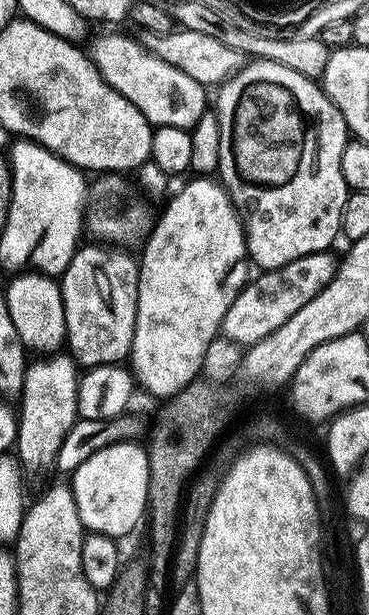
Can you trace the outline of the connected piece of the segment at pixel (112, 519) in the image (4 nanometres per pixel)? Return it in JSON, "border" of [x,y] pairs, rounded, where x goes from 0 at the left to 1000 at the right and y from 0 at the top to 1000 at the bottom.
{"border":[[[352,715],[344,719],[314,719],[298,725],[268,728],[257,741],[236,741],[214,761],[192,766],[192,795],[203,826],[214,826],[214,846],[233,863],[301,872],[320,878],[336,878],[371,854],[385,852],[396,841],[401,820],[401,730],[379,725],[379,717]]]}

